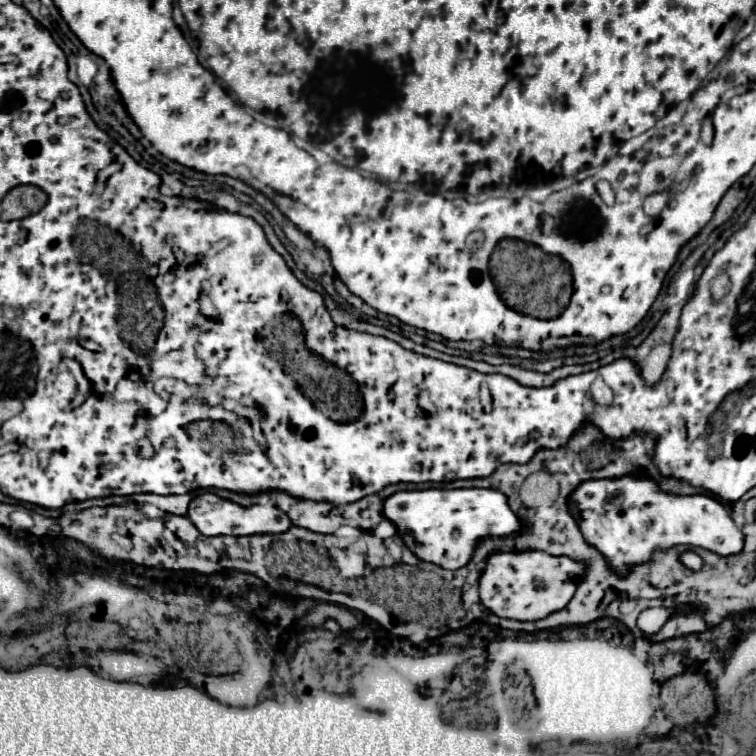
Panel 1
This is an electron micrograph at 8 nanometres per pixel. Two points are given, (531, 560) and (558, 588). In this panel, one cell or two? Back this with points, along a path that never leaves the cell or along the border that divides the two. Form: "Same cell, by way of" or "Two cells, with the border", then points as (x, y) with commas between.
Same cell, by way of (539, 571)

